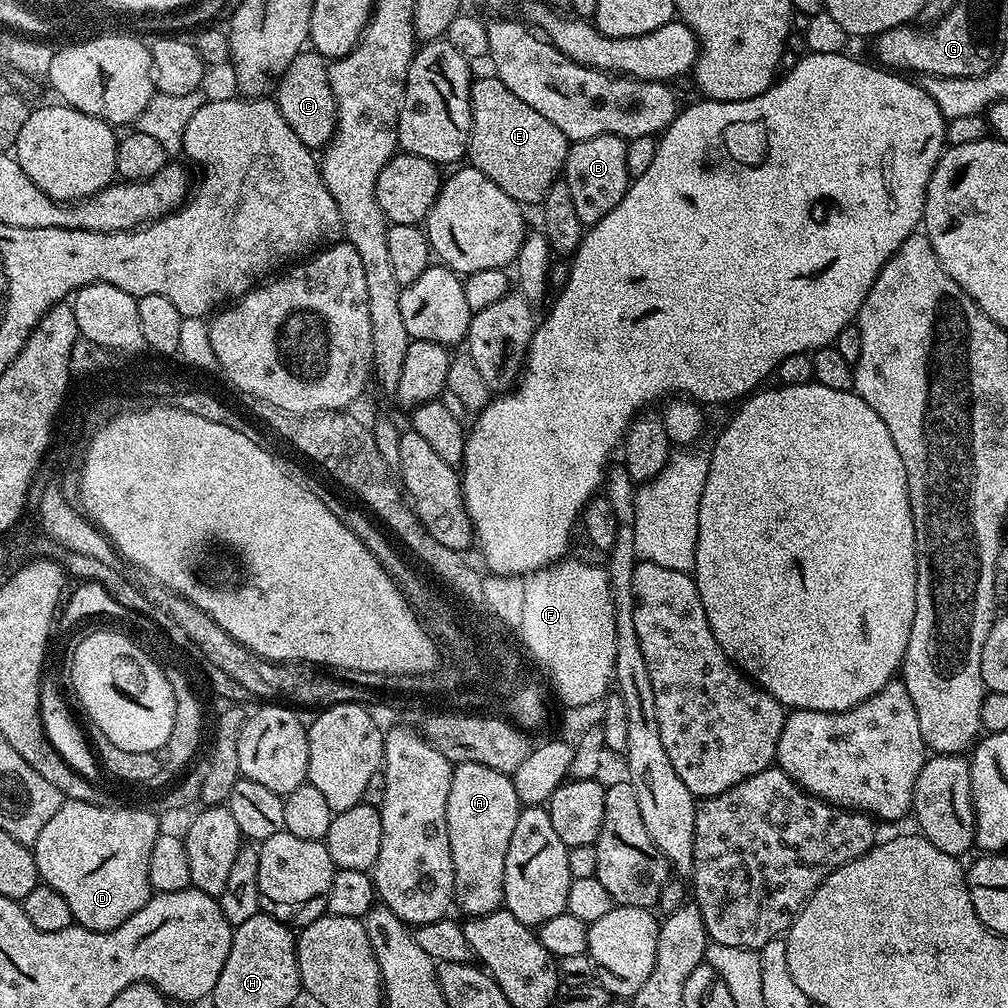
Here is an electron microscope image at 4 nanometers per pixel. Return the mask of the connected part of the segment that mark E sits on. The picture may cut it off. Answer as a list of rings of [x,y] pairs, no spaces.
[[[495,74],[477,75],[473,79],[472,133],[468,143],[467,163],[482,174],[486,174],[490,182],[506,190],[506,194],[510,194],[510,198],[514,198],[517,204],[539,205],[543,201],[544,195],[548,193],[554,181],[561,179],[569,147],[570,141],[558,126],[554,126],[553,122],[542,117],[533,107],[526,105],[522,98],[512,94]]]

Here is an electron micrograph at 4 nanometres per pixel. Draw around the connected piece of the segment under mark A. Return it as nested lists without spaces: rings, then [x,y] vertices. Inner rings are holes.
[[[474,762],[453,767],[446,826],[454,858],[454,900],[465,917],[485,916],[503,905],[506,850],[510,850],[510,837],[514,835],[521,807],[511,776]]]

